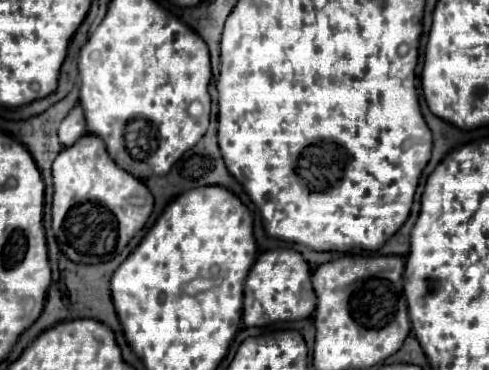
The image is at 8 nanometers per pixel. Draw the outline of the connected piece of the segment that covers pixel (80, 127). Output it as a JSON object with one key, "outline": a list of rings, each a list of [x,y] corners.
{"outline":[[[75,106],[61,122],[59,126],[59,140],[63,146],[73,146],[83,134],[85,134],[85,116],[83,116],[83,110],[81,106]]]}

